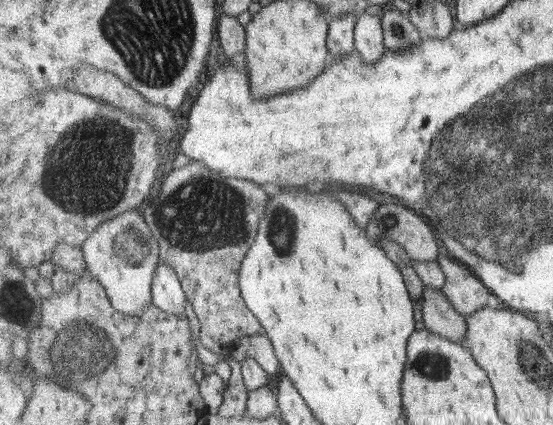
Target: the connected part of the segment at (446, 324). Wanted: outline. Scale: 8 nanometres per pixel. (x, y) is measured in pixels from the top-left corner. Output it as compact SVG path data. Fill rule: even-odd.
M425 285L422 317L426 329L456 341L456 343L466 344L468 320L456 311L452 301L446 297L443 290Z

